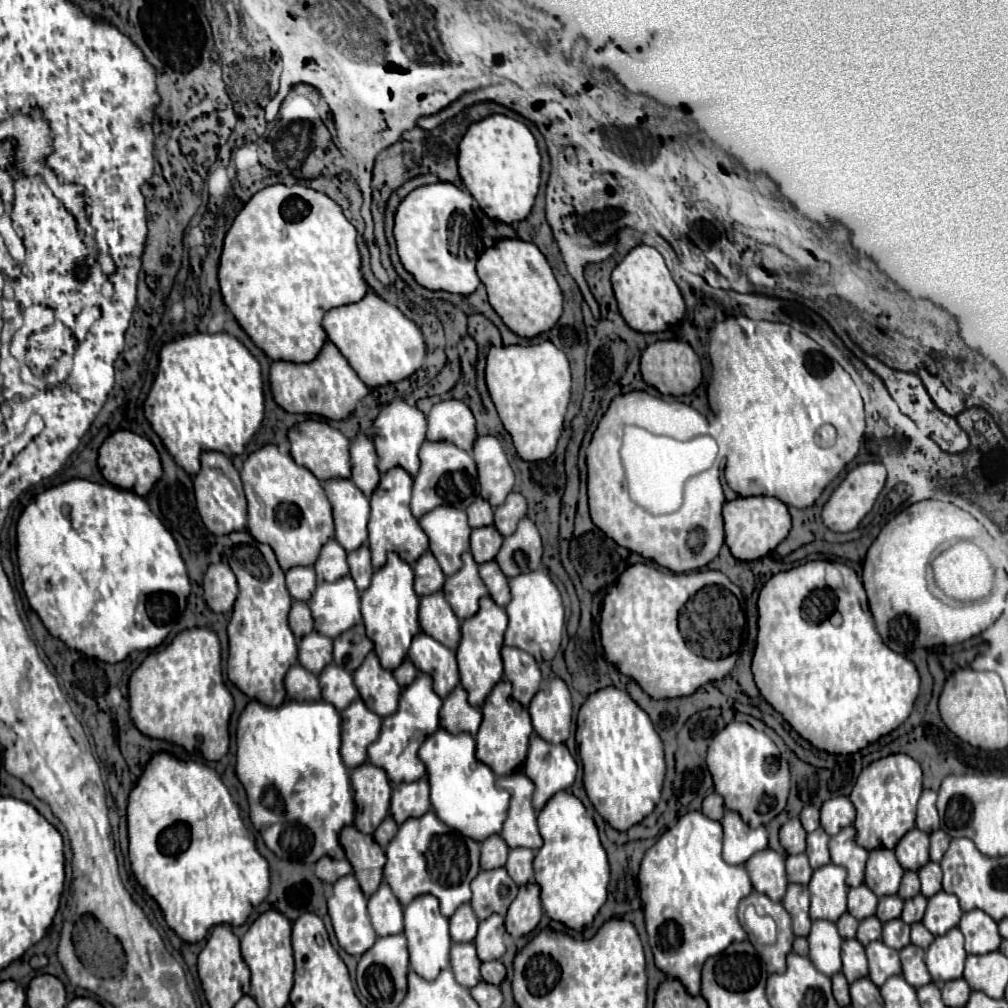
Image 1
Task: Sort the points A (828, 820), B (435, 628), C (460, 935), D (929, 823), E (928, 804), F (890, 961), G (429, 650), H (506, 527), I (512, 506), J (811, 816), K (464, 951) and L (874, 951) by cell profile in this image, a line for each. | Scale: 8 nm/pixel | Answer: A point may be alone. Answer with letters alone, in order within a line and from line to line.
A
B
C
D E
F L
G
H I
J
K

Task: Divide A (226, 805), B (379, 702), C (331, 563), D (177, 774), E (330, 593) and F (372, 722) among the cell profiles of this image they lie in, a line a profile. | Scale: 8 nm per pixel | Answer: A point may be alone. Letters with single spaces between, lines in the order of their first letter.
A D
B
C
E
F

